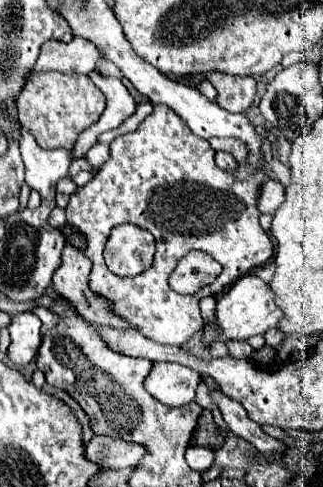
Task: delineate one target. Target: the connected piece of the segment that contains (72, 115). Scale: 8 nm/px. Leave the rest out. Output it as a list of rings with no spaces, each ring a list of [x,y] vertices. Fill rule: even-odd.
[[[61,72],[35,74],[23,86],[17,98],[19,122],[35,136],[37,144],[45,150],[67,148],[71,150],[79,132],[95,124],[105,110],[105,94],[93,84],[89,76],[65,76]]]

